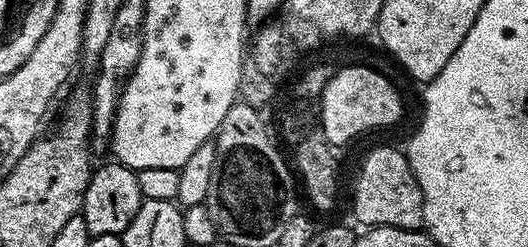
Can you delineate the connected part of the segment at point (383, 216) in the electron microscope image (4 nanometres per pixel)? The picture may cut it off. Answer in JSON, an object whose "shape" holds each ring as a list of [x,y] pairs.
{"shape":[[[373,148],[361,164],[361,173],[357,176],[357,185],[353,188],[353,212],[361,226],[369,228],[411,228],[420,229],[424,225],[423,194],[419,182],[409,165],[408,155],[397,148]]]}

